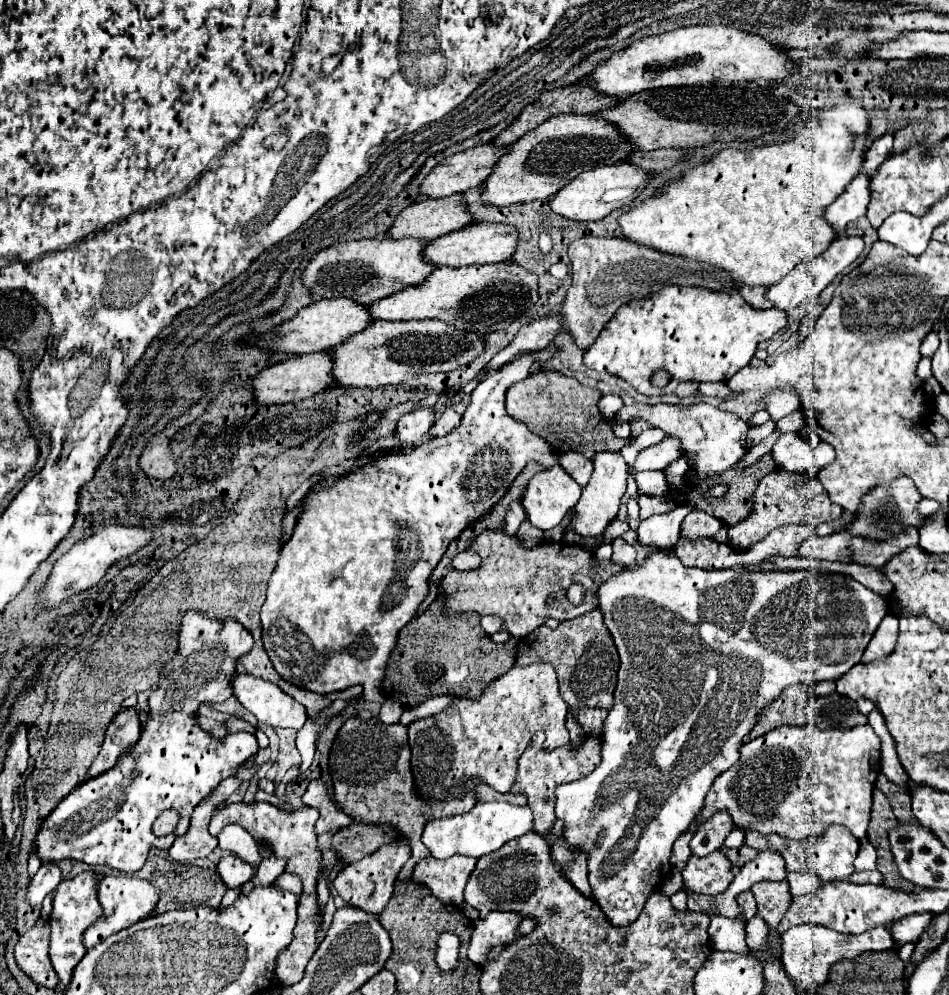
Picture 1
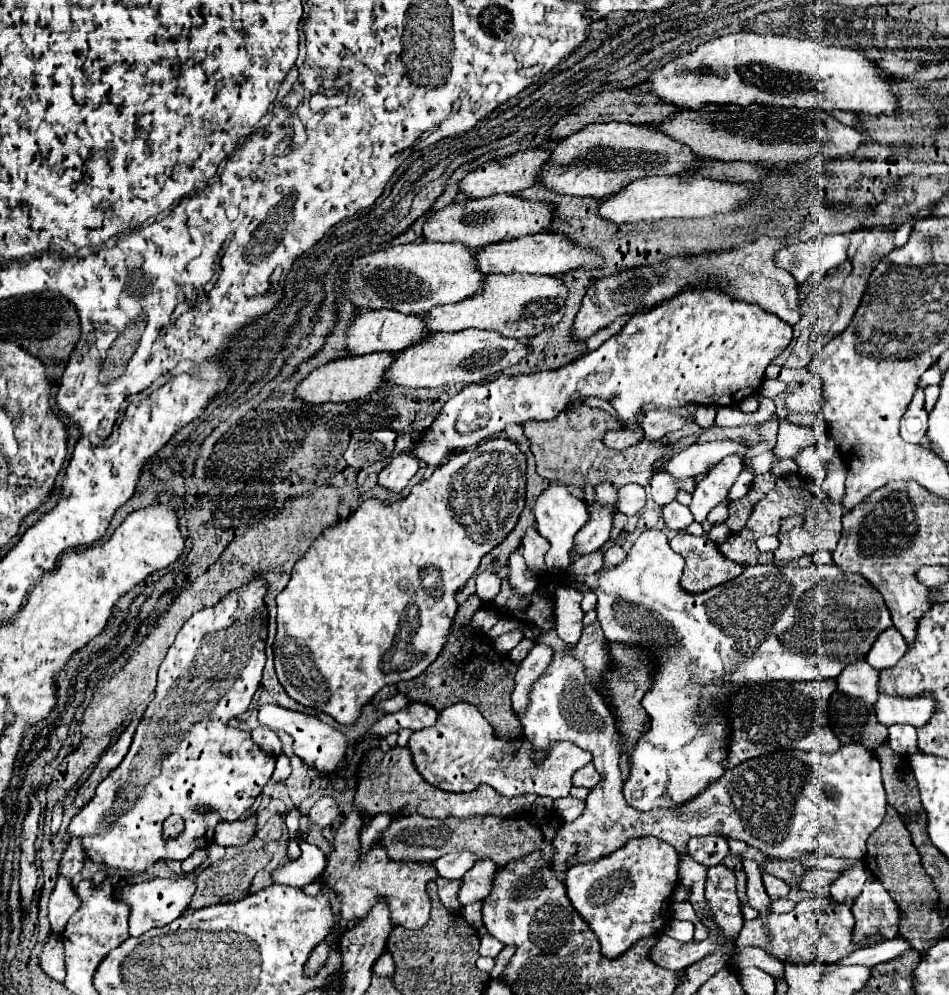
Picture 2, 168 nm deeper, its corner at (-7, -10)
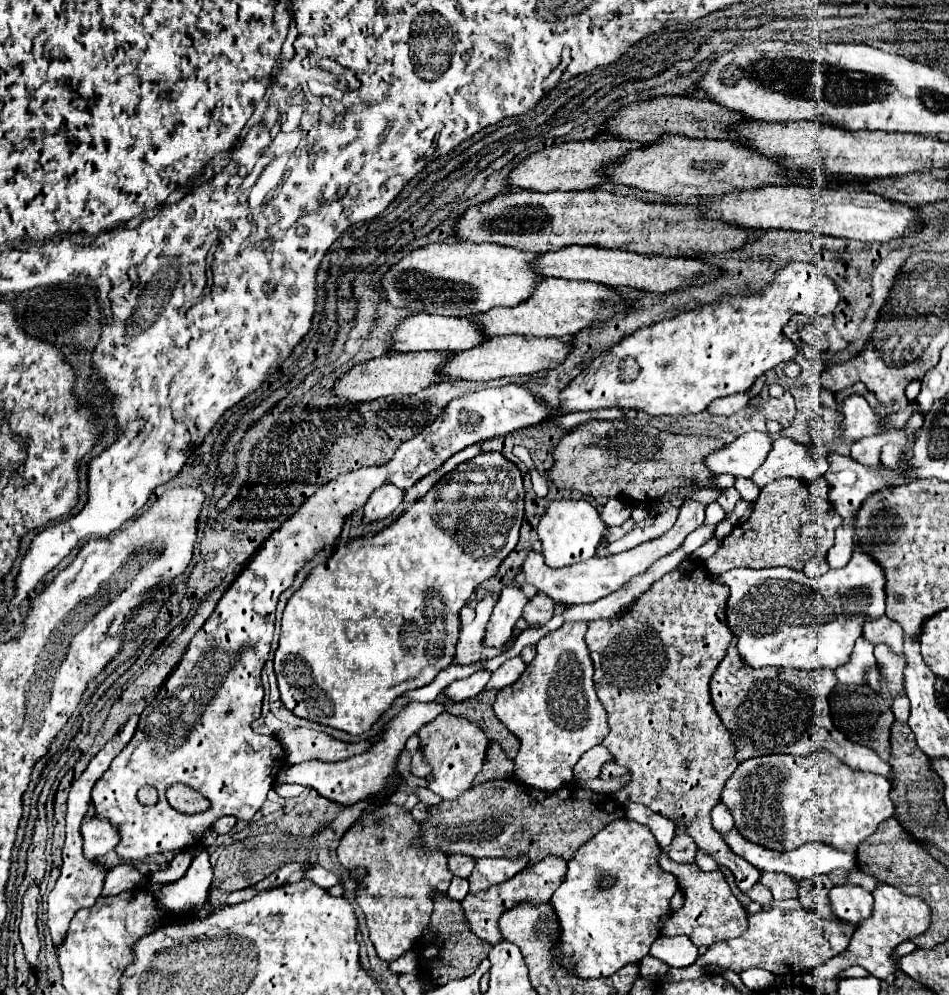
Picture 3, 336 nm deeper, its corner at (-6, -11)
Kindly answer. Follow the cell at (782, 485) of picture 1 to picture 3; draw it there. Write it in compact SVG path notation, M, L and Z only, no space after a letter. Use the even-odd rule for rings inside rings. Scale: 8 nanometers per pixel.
M782 477L770 485L764 485L756 503L754 511L748 521L738 523L732 533L720 543L720 549L706 559L706 571L710 573L724 573L734 567L790 567L794 571L802 571L804 565L814 557L824 557L826 551L834 545L832 533L842 523L842 517L830 507L830 501L820 497L812 497L808 485L792 479ZM804 523L820 523L824 525L826 535L822 539L804 539L798 533L798 527Z

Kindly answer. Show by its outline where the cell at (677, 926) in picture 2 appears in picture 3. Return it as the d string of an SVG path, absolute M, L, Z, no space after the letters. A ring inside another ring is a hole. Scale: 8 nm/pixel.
M660 935L650 949L650 955L670 967L688 967L698 959L698 949L686 937Z

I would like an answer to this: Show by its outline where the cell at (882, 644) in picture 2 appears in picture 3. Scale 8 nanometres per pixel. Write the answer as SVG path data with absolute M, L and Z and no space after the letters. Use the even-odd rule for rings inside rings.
M886 615L882 617L876 617L876 619L866 619L866 623L862 625L864 629L864 637L872 643L872 645L878 645L878 643L884 643L888 645L892 651L896 653L902 653L902 645L904 645L904 629L888 619Z

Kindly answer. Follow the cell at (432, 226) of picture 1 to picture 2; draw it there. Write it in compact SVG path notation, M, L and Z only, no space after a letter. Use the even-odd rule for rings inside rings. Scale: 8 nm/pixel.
M495 194L481 200L463 200L437 210L423 224L423 238L429 242L461 242L471 250L491 242L511 240L525 234L537 234L547 230L553 208L541 202L527 202L511 194Z

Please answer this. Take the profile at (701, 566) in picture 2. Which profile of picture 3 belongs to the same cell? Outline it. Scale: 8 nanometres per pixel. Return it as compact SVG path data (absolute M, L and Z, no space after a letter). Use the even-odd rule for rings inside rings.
M684 559L674 571L666 573L640 599L636 599L620 619L590 621L586 643L594 661L594 687L598 699L608 711L610 733L604 737L604 745L616 757L618 765L630 769L632 777L632 781L614 793L614 797L620 803L642 803L668 819L682 819L684 823L686 819L694 819L694 827L686 833L702 851L714 855L718 865L724 865L734 873L740 891L748 891L760 881L760 871L750 867L744 859L738 859L738 855L730 855L722 839L714 835L710 821L710 811L718 803L726 779L738 767L738 761L734 759L736 747L710 699L712 673L724 659L726 647L734 637L726 621L726 601L728 587L716 583L704 569L702 561Z

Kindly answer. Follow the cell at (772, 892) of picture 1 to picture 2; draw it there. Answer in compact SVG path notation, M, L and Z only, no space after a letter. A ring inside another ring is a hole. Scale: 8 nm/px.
M763 874L763 884L765 884L765 890L771 900L779 900L781 896L787 896L791 890L787 882L783 882L781 878L775 878L771 874Z

